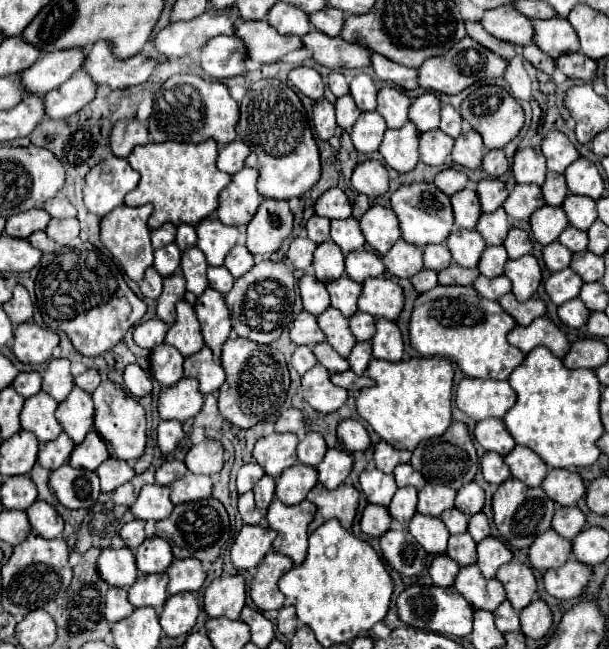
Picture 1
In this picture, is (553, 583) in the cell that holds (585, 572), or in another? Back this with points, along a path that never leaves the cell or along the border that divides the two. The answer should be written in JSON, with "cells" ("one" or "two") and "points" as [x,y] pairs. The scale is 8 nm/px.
{"cells":"one","points":[[567,572],[555,583]]}

